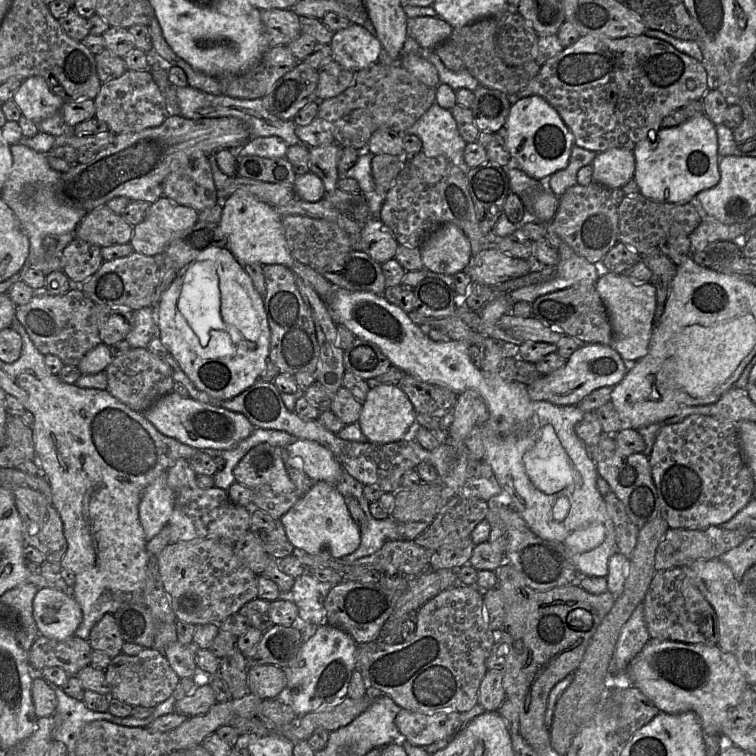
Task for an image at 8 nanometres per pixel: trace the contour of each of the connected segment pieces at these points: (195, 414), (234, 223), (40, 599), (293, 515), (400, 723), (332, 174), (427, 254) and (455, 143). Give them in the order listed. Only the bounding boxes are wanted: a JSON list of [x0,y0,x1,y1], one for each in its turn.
[[143,391,255,450],[219,190,336,306],[32,589,82,641],[281,481,361,558],[395,709,463,747],[309,142,341,193],[420,223,471,276],[405,103,470,175]]

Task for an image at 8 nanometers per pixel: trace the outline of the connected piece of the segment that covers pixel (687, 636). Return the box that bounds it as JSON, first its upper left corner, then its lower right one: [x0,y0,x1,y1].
[643,567,719,645]

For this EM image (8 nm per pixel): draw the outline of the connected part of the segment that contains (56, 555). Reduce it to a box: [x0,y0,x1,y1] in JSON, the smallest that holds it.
[10,487,67,564]

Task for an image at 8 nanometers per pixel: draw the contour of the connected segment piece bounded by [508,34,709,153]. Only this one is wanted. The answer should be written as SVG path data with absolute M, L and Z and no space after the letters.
M583 35L572 45L564 48L559 54L549 59L540 67L538 74L529 82L529 84L513 96L511 101L517 101L521 98L538 95L544 98L560 115L564 123L574 135L575 145L578 147L600 153L608 149L626 149L632 151L636 144L641 140L654 134L661 128L662 120L673 111L676 111L692 101L700 100L709 90L709 80L707 71L702 62L695 58L678 51L666 41L651 38L646 35L626 36L622 38L608 38L596 35Z

